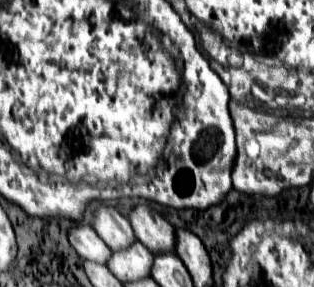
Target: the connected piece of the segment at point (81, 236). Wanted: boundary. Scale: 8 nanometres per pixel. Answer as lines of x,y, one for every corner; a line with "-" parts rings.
75,225
69,231
69,241
71,241
71,245
75,247
75,251
83,259
107,265
107,255
111,255
111,249
93,231
93,227
89,227
89,225

